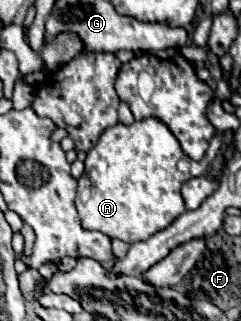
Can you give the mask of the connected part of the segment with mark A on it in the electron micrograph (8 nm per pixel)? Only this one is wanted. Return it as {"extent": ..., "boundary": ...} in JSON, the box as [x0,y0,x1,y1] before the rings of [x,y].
{"extent":[75,118,222,244],"boundary":[[[155,118],[139,120],[131,126],[115,124],[107,128],[99,144],[87,152],[85,174],[79,178],[75,206],[81,226],[129,244],[147,240],[185,212],[181,198],[183,182],[205,174],[221,145],[222,134],[217,130],[203,160],[197,162],[183,154],[171,130]]]}

